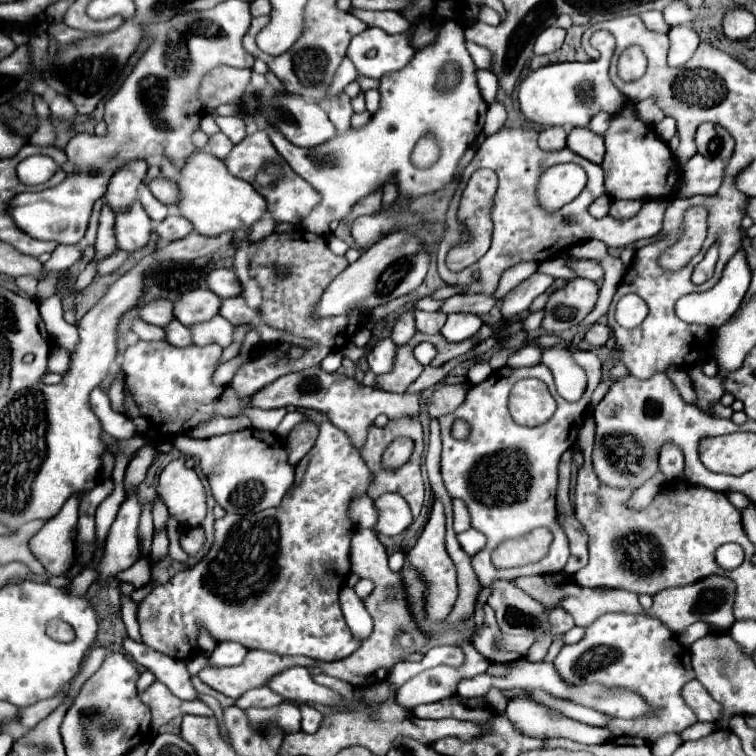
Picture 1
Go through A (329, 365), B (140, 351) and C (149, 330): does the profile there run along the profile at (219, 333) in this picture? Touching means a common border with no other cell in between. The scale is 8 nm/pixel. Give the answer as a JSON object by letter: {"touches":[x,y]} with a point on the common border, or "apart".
{"A":"apart","B":{"touches":[208,344]},"C":"apart"}

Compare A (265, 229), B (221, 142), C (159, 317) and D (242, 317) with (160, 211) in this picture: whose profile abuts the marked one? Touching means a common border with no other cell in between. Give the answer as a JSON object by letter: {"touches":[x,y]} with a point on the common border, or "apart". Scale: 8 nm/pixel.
{"A":"apart","B":"apart","C":"apart","D":"apart"}

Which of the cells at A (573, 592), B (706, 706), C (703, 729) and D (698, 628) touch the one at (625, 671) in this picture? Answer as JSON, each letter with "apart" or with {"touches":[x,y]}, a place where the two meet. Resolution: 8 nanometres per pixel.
{"A":{"touches":[615,612]},"B":{"touches":[686,702]},"C":{"touches":[688,726]},"D":{"touches":[681,643]}}

